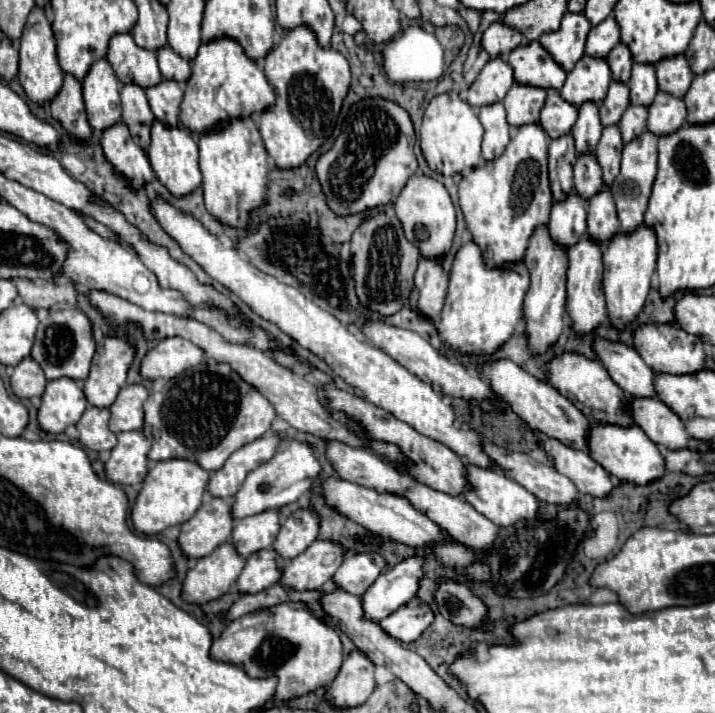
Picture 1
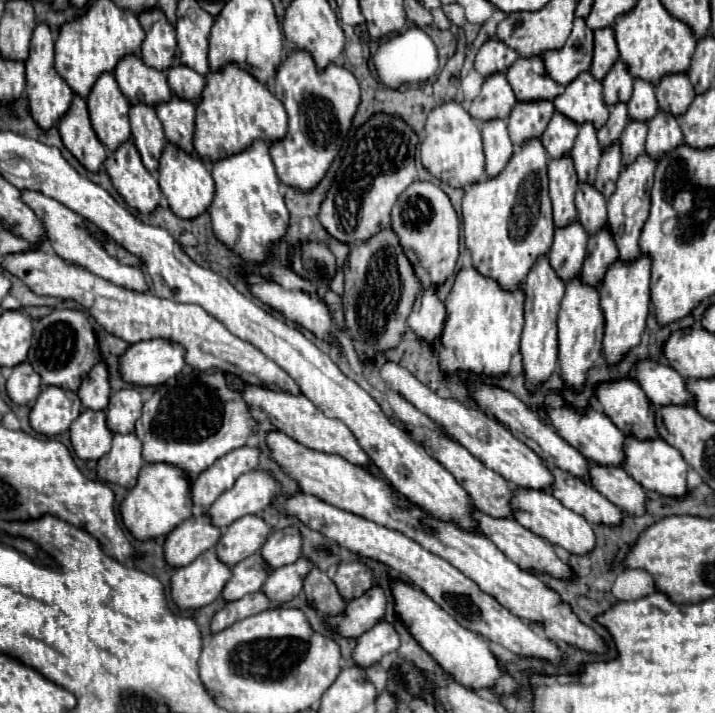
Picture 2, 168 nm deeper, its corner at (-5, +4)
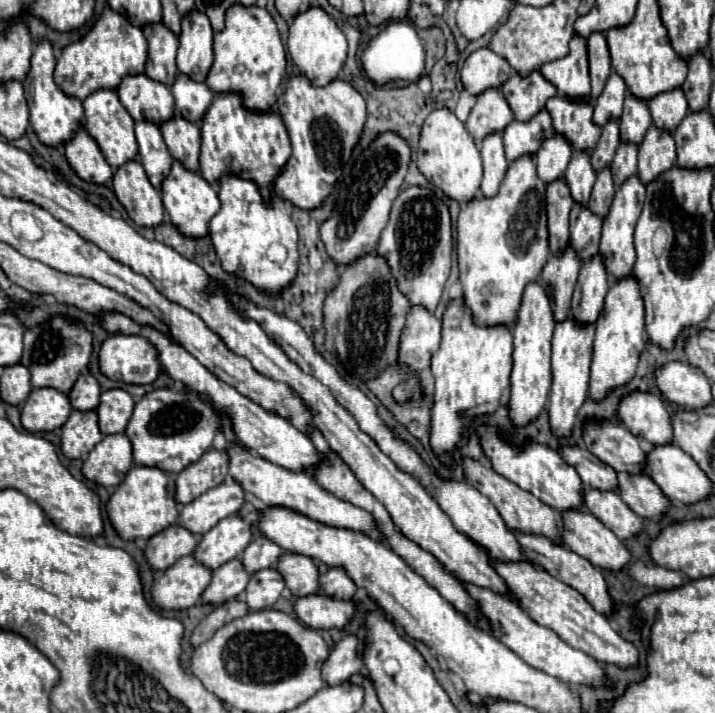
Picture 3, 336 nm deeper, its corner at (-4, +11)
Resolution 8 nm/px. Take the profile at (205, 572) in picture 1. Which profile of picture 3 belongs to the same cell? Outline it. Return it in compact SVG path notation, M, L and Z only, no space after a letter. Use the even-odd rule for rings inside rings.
M194 555L178 559L164 577L152 585L152 597L162 609L188 609L200 603L204 589L212 581L212 571Z

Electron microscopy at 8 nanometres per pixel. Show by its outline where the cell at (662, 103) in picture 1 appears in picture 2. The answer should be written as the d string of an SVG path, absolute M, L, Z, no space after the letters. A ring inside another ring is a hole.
M657 112L657 116L647 122L647 126L649 126L649 134L647 134L645 152L653 160L659 160L663 152L671 152L671 148L677 148L683 142L683 134L677 118L667 112Z

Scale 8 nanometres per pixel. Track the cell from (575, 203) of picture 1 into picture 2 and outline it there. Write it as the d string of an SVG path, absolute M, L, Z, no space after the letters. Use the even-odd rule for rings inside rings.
M579 222L555 230L555 242L547 258L551 268L555 268L555 274L563 282L571 280L575 272L581 272L581 264L585 260L585 248L587 248L587 234Z

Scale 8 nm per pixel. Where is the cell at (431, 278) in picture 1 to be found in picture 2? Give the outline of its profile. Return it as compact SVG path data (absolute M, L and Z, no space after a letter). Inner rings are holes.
M433 288L419 294L419 306L415 312L411 312L407 324L419 336L419 340L427 344L433 344L441 336L445 324L445 304L437 298Z

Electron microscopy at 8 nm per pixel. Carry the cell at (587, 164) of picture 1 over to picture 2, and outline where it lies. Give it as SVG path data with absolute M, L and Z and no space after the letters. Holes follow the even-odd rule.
M579 184L575 194L575 208L577 220L587 228L587 236L595 232L595 228L603 228L607 224L607 200L601 192L595 190L591 184Z

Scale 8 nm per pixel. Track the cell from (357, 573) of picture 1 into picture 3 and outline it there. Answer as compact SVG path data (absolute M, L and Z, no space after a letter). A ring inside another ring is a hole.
M330 567L322 575L322 591L336 599L352 599L356 593L356 583L348 577L342 567Z

